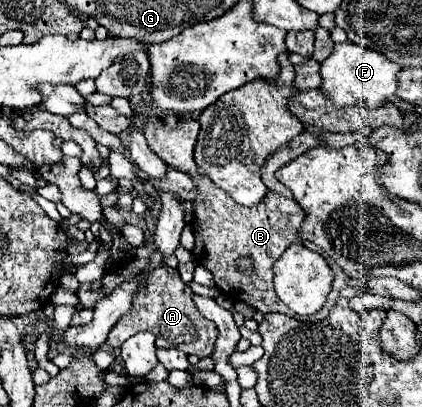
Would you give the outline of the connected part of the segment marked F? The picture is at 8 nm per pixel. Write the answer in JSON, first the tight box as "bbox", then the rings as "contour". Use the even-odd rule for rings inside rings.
{"bbox":[321,41,401,107],"contour":[[[345,41],[341,45],[335,45],[333,53],[321,63],[321,91],[327,95],[327,99],[335,101],[335,105],[349,107],[349,105],[359,105],[359,107],[379,107],[387,103],[385,99],[389,95],[395,95],[399,83],[397,83],[397,73],[401,67],[381,53],[355,45],[351,41]]]}

